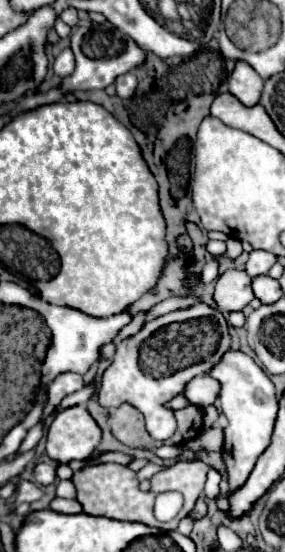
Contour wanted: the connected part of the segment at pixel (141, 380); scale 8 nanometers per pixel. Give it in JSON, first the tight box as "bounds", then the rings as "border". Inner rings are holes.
{"bounds":[98,303,228,441],"border":[[[204,303],[176,309],[164,317],[148,321],[136,335],[118,345],[112,365],[102,375],[98,401],[106,409],[130,403],[144,415],[148,433],[154,439],[164,441],[176,431],[176,419],[172,411],[162,407],[162,403],[180,395],[192,377],[214,367],[228,349],[228,325],[220,311],[212,311],[212,307]]]}

